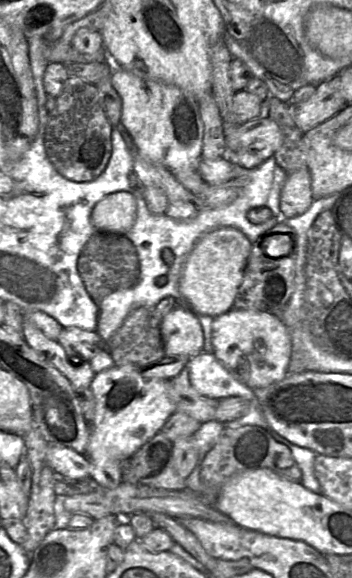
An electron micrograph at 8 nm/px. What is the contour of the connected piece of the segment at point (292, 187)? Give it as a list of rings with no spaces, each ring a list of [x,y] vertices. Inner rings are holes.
[[[308,168],[287,175],[281,192],[281,210],[285,218],[306,212],[313,202],[311,174]]]

